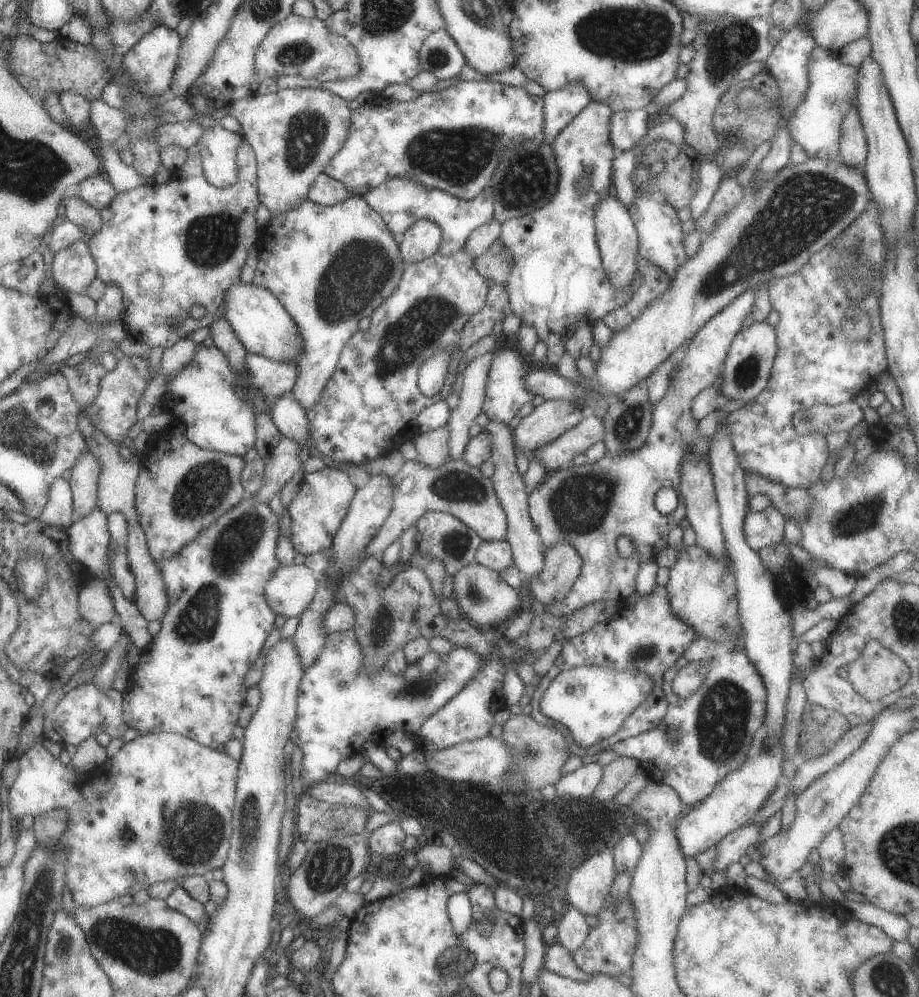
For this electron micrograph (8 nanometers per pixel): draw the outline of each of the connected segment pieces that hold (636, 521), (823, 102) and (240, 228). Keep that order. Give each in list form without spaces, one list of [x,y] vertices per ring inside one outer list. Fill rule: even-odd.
[[[748,290],[737,295],[723,310],[714,314],[683,346],[683,358],[677,362],[670,372],[670,381],[665,394],[654,404],[650,416],[650,427],[645,442],[639,449],[628,453],[605,453],[594,463],[581,466],[567,466],[550,473],[547,480],[540,482],[526,498],[527,512],[533,528],[542,542],[548,547],[556,542],[570,544],[581,557],[582,563],[576,581],[570,586],[568,593],[559,602],[544,606],[544,611],[556,617],[564,617],[575,610],[583,608],[592,601],[623,602],[629,595],[635,593],[635,575],[641,563],[654,559],[655,555],[665,548],[666,535],[684,517],[684,506],[675,506],[667,514],[659,514],[653,506],[655,493],[663,486],[676,490],[680,462],[687,453],[697,453],[706,460],[708,440],[698,436],[697,423],[690,413],[693,397],[705,387],[714,384],[720,376],[720,370],[726,350],[731,339],[742,327],[741,322],[751,312],[754,292]],[[626,536],[633,543],[633,555],[621,558],[615,550],[615,540]]]
[[[815,45],[808,54],[806,87],[802,99],[794,106],[786,120],[786,129],[792,144],[799,144],[809,158],[833,160],[838,156],[840,126],[854,100],[857,68],[843,64],[838,52],[830,53]]]
[[[242,142],[236,152],[236,179],[230,185],[224,187],[216,187],[209,184],[205,180],[202,173],[201,155],[198,152],[197,145],[191,145],[186,150],[185,162],[179,167],[179,177],[170,176],[166,183],[151,185],[141,185],[131,191],[123,191],[117,193],[111,202],[105,208],[99,209],[99,218],[101,219],[100,229],[92,236],[85,238],[90,255],[96,266],[96,276],[106,285],[117,285],[121,293],[122,311],[120,312],[120,322],[124,324],[124,330],[127,337],[143,340],[150,348],[159,346],[166,349],[179,339],[185,338],[192,330],[207,327],[215,318],[214,314],[220,310],[221,304],[224,302],[224,294],[226,290],[239,280],[239,271],[245,262],[245,258],[249,255],[249,250],[255,247],[256,238],[261,232],[255,226],[255,209],[258,205],[258,196],[256,191],[256,162],[253,149],[245,142]],[[191,306],[203,306],[205,314],[200,319],[192,319],[189,317],[189,309]]]

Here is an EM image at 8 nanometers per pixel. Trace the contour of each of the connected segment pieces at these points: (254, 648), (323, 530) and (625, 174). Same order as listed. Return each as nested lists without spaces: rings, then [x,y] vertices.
[[[250,496],[241,499],[231,510],[222,514],[215,522],[196,534],[195,538],[188,542],[177,554],[166,559],[154,560],[155,566],[163,579],[165,592],[167,595],[167,608],[161,617],[161,628],[156,635],[139,652],[139,659],[130,668],[129,682],[122,694],[122,718],[128,728],[133,728],[138,735],[145,733],[169,732],[179,733],[184,737],[193,739],[197,744],[209,747],[213,750],[224,750],[225,743],[232,738],[231,730],[237,724],[237,714],[244,705],[246,686],[242,683],[244,674],[249,670],[253,661],[262,654],[263,641],[271,632],[275,614],[267,606],[263,587],[269,576],[278,569],[279,563],[275,559],[274,548],[275,539],[279,534],[279,517],[276,516],[266,504],[255,503]]]
[[[322,467],[316,472],[303,474],[297,494],[286,508],[290,516],[288,537],[295,554],[303,554],[306,557],[330,546],[354,494],[355,487],[342,470]]]
[[[631,147],[626,151],[616,153],[611,163],[611,196],[622,202],[627,208],[634,199],[634,186],[630,174],[638,162],[638,156],[639,154],[635,153],[634,148]]]

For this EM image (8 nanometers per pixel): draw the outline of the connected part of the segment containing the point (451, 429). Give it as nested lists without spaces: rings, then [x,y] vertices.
[[[492,351],[476,356],[467,362],[463,370],[461,391],[458,394],[457,406],[450,410],[445,425],[448,426],[448,458],[460,458],[463,449],[470,439],[467,429],[474,423],[479,414],[486,374],[492,359]]]

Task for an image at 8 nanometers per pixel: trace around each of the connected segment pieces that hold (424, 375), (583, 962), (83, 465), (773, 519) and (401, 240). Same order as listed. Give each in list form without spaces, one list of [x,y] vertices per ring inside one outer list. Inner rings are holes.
[[[439,350],[421,363],[416,378],[416,385],[421,394],[430,397],[441,390],[450,360],[449,350]]]
[[[607,894],[596,918],[597,926],[589,929],[581,946],[571,953],[575,966],[587,975],[603,973],[611,977],[621,973],[630,974],[633,949],[638,937],[630,900],[626,896],[625,899],[613,903]]]
[[[88,449],[70,468],[69,486],[72,494],[72,522],[85,518],[96,507],[96,482],[100,464]]]
[[[771,505],[760,511],[749,511],[744,516],[743,533],[749,548],[755,552],[770,544],[779,547],[784,538],[784,516]]]
[[[427,219],[415,221],[397,237],[399,256],[405,265],[427,258],[438,250],[439,243],[439,227]]]

